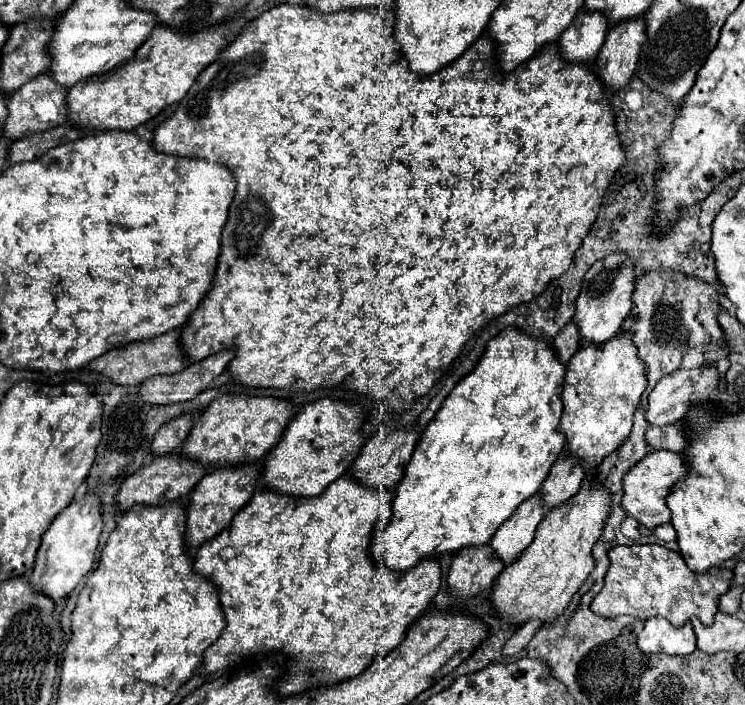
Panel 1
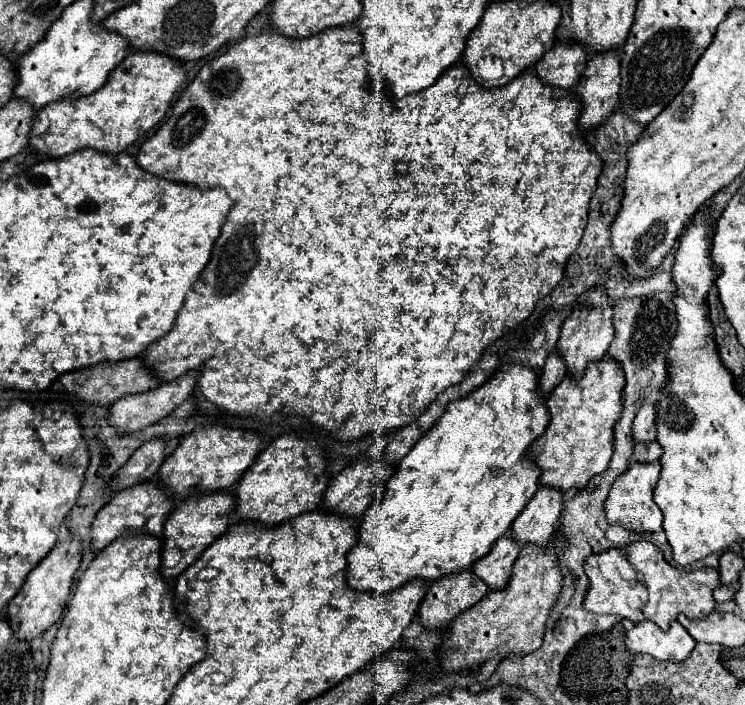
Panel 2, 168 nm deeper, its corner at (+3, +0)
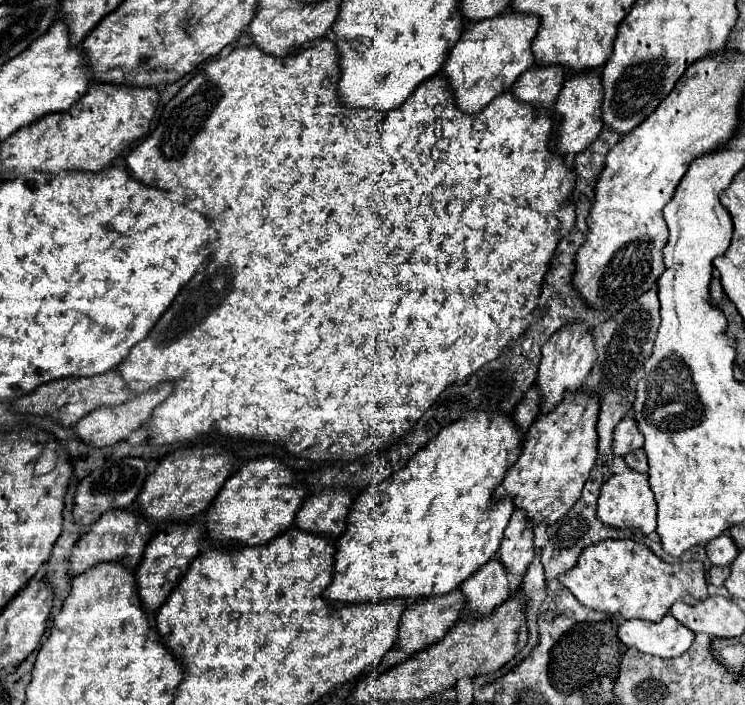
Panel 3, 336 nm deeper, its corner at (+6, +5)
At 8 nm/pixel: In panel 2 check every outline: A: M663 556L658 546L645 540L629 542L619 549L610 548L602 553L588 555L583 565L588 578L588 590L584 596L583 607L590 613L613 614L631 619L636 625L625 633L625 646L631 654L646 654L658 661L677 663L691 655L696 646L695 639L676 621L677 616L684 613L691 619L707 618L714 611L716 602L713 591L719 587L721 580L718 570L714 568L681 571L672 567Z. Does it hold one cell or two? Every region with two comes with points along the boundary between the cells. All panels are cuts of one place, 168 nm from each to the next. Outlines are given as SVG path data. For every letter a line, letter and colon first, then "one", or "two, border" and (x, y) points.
A: two, border (675, 620), (668, 626), (667, 630), (663, 630), (650, 620), (642, 620), (636, 624)

